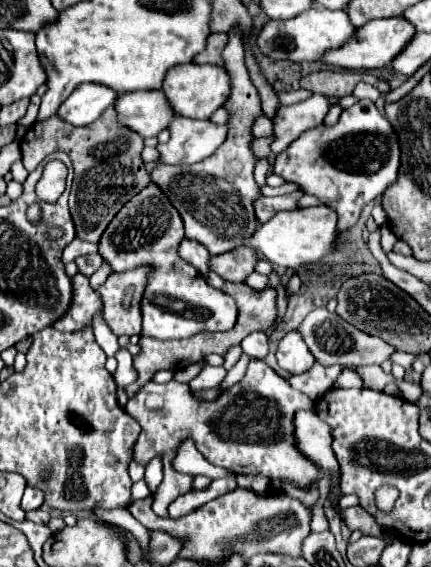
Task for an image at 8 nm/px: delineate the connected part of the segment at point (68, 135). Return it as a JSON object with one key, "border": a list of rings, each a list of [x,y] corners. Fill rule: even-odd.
{"border":[[[112,108],[106,110],[100,120],[88,126],[72,126],[60,116],[36,122],[28,128],[22,140],[22,162],[28,172],[34,172],[36,166],[56,150],[62,150],[70,156],[74,166],[70,214],[76,224],[76,236],[86,242],[98,242],[100,234],[106,230],[116,212],[150,184],[150,174],[146,168],[142,168],[142,148],[144,138],[138,132],[122,126],[116,120],[116,110]]]}

